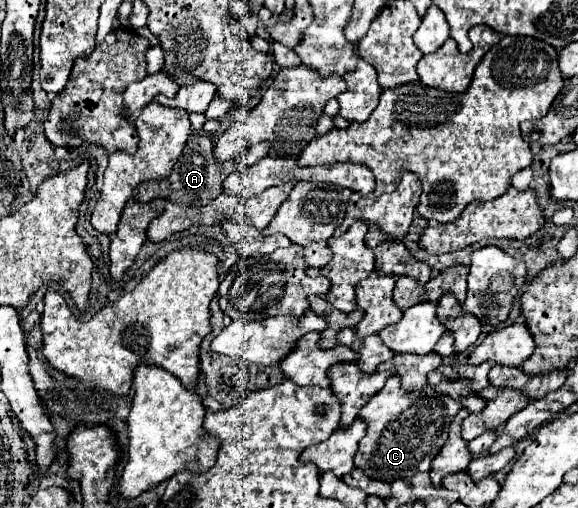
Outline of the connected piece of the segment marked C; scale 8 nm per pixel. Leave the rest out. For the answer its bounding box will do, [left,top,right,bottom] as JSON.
[354,375,460,483]

